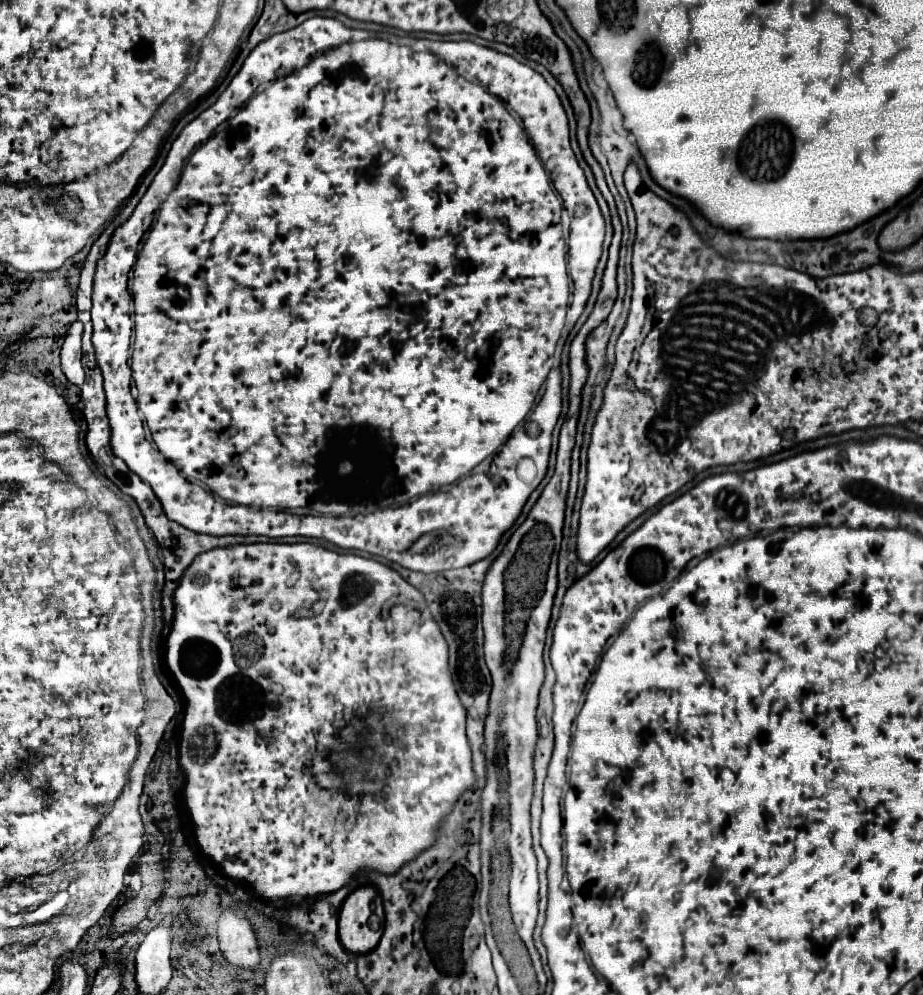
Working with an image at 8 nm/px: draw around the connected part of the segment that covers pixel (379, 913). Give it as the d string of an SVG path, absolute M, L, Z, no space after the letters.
M372 886L354 890L342 904L338 918L338 936L346 952L372 952L384 932L382 898Z

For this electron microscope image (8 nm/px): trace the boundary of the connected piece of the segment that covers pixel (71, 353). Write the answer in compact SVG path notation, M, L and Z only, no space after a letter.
M76 320L70 324L68 332L66 332L66 340L62 344L62 370L66 374L66 378L76 384L82 386L84 384L84 368L82 368L82 350L80 350L80 340L82 340L82 322Z

